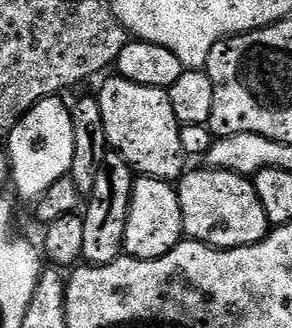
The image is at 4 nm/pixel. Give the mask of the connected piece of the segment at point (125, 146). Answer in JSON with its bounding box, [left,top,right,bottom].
[97,76,185,183]

